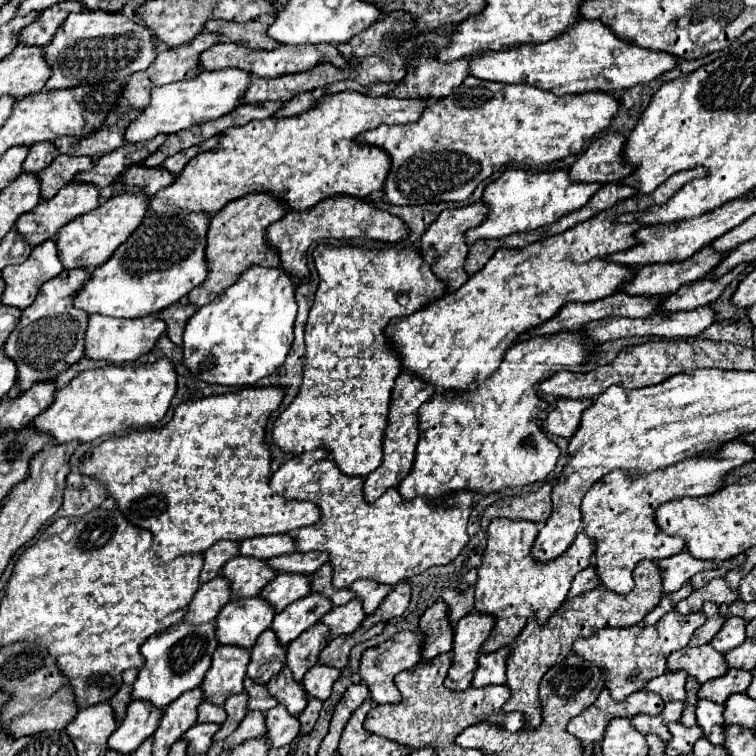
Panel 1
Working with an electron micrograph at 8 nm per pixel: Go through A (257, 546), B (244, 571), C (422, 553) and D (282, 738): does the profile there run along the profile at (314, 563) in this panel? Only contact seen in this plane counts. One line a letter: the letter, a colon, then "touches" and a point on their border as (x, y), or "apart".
A: touches (281, 555)
B: touches (271, 567)
C: touches (315, 552)
D: apart

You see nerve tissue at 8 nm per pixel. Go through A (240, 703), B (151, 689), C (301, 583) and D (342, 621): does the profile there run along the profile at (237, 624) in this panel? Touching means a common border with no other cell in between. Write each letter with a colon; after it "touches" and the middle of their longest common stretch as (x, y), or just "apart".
A: apart
B: touches (215, 634)
C: touches (269, 602)
D: apart

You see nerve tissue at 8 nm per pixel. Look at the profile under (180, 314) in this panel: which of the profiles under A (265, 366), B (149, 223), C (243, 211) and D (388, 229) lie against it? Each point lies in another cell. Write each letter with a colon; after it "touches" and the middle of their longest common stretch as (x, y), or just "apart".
A: touches (185, 326)
B: touches (169, 306)
C: touches (191, 304)
D: apart

